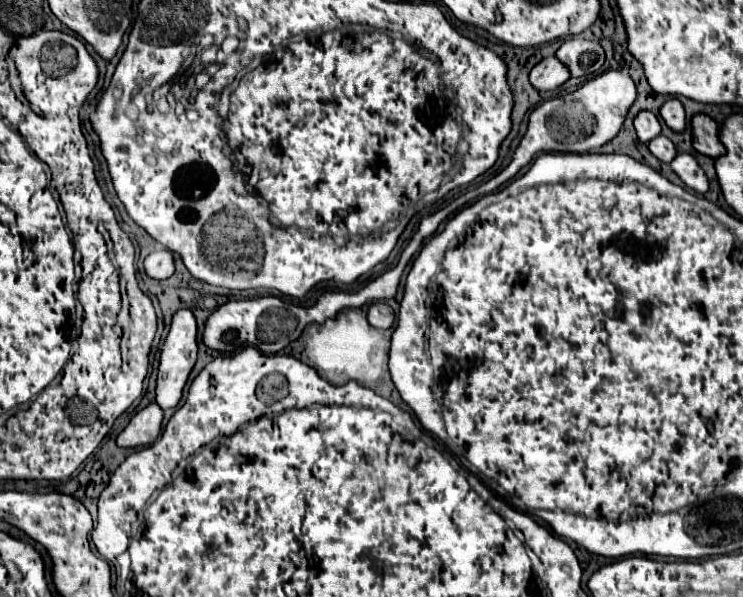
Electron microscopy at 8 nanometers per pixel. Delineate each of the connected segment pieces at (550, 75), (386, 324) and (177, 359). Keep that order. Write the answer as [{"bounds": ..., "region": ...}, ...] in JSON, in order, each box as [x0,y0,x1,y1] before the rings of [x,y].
[{"bounds":[530,56,570,90],"region":[[[554,56],[544,58],[530,70],[530,84],[536,90],[554,90],[568,78],[570,74],[566,72],[566,66],[562,66],[562,62],[558,62],[558,58]]]},{"bounds":[368,302,394,328],"region":[[[374,302],[368,308],[368,322],[374,328],[390,328],[392,322],[394,322],[394,312],[392,312],[392,308],[388,304]]]},{"bounds":[156,308,198,410],"region":[[[182,308],[174,314],[172,318],[172,326],[170,332],[166,336],[166,342],[162,346],[160,352],[160,368],[158,368],[158,386],[156,386],[156,402],[160,406],[164,406],[164,410],[168,408],[176,408],[180,398],[182,398],[182,390],[186,386],[186,380],[196,364],[196,356],[198,356],[198,324],[196,318],[192,314],[192,310]]]}]

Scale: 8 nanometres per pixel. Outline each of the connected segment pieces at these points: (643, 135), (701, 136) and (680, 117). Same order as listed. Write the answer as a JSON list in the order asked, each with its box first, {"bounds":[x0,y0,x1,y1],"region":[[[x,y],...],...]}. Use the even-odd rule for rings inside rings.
[{"bounds":[634,110,660,142],"region":[[[640,110],[636,114],[634,128],[636,128],[636,134],[638,134],[640,142],[650,142],[654,136],[660,134],[660,122],[658,122],[658,118],[652,112],[648,112],[648,110]]]},{"bounds":[692,114,724,158],"region":[[[704,114],[692,118],[692,134],[694,134],[694,148],[710,158],[718,158],[724,154],[724,144],[720,142],[718,124]]]},{"bounds":[660,98,686,132],"region":[[[672,98],[660,108],[660,116],[664,118],[666,126],[674,132],[684,132],[686,130],[686,112],[680,104],[680,100]]]}]

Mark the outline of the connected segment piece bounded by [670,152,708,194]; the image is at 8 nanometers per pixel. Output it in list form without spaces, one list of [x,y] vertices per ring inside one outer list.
[[[686,152],[676,154],[676,158],[670,162],[670,166],[680,176],[680,180],[686,186],[690,186],[692,190],[696,190],[700,194],[704,194],[708,190],[708,178],[692,154],[686,154]]]

